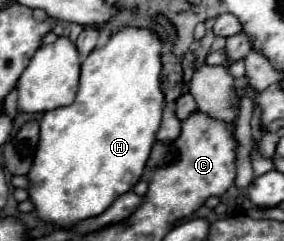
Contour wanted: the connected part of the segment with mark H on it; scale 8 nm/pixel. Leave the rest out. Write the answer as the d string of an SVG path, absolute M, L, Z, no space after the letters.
M123 26L109 36L109 42L95 48L81 64L79 92L71 106L45 112L41 120L41 138L33 168L27 174L31 186L29 196L37 206L39 218L53 224L73 224L105 212L121 194L133 190L143 174L145 162L161 124L163 92L161 92L161 36L151 28Z

